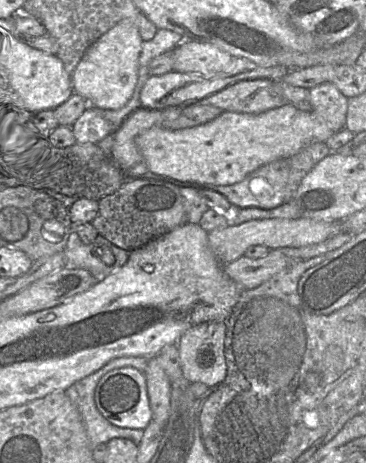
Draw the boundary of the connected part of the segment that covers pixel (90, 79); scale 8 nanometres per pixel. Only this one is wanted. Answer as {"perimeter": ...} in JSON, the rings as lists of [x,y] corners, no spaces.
{"perimeter":[[[123,19],[102,34],[85,51],[71,74],[73,94],[90,100],[102,110],[117,110],[131,98],[138,79],[138,59],[143,40],[136,24]]]}

